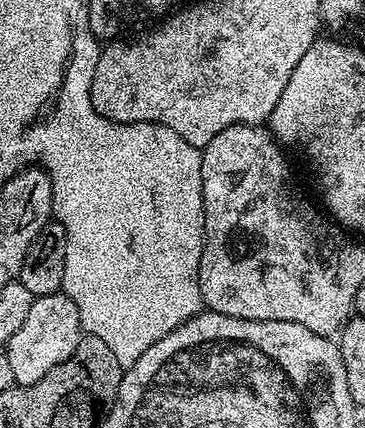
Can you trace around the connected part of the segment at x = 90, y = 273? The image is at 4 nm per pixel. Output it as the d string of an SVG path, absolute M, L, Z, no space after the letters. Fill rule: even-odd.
M85 25L76 30L76 52L71 69L68 70L68 83L64 83L64 95L60 95L60 107L56 107L56 119L48 119L44 127L36 127L28 139L24 139L24 155L34 157L37 164L50 177L52 186L51 214L55 222L64 228L66 233L66 269L64 270L63 294L78 305L78 317L81 328L87 334L98 337L118 357L120 366L127 369L154 345L154 341L162 341L166 333L178 329L190 317L194 317L202 309L200 297L200 262L204 248L204 194L202 193L202 151L190 145L174 129L163 127L157 123L115 123L102 117L94 109L94 101L90 97L90 85L94 85L94 71L98 65L101 44L90 33Z

